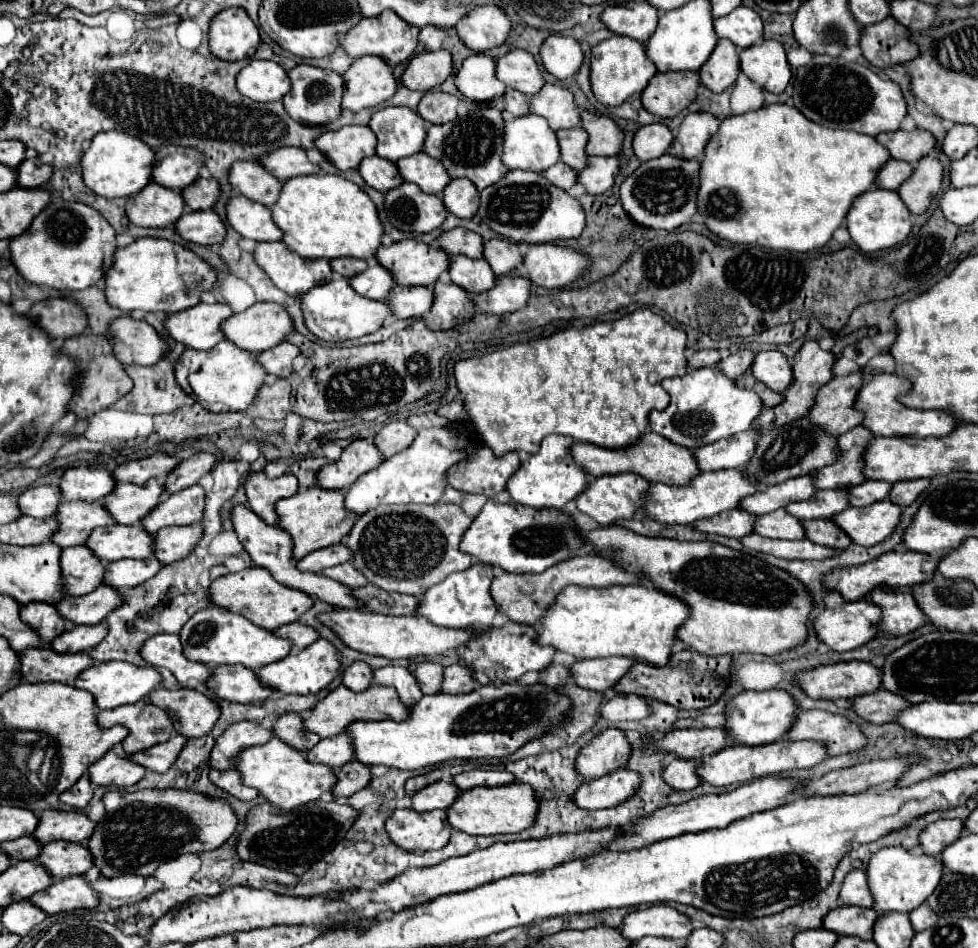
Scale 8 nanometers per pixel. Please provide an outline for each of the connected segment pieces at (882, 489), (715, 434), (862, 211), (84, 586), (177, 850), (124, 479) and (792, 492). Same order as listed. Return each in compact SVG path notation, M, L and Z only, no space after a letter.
M865 481L865 483L849 489L849 501L853 507L867 507L871 503L887 499L891 487L893 485L885 483L885 481Z
M703 367L683 377L663 379L661 385L671 395L671 403L665 411L651 411L649 427L665 439L693 451L705 443L715 443L717 439L747 431L763 411L761 397L755 391L737 387L735 381L717 367Z
M871 189L853 201L853 205L845 217L845 227L847 227L853 243L863 253L873 253L873 251L881 251L881 249L889 249L889 247L899 245L911 231L909 217L911 217L911 213L905 207L905 203L901 203L897 191Z
M85 545L65 547L61 553L61 573L69 595L85 595L101 585L107 563L101 563Z
M139 789L139 791L109 791L103 797L105 803L105 817L97 823L95 833L89 839L89 851L93 853L95 865L101 869L103 877L119 877L125 873L137 873L137 875L153 875L157 867L161 867L165 861L177 859L177 855L183 853L201 853L211 851L209 847L221 847L227 843L227 839L235 833L239 819L233 811L233 807L225 799L209 797L195 791L181 791L181 789Z
M157 451L151 457L137 459L137 461L127 461L123 465L117 465L113 469L113 477L117 479L117 483L141 485L141 483L147 483L151 477L165 479L177 465L179 465L177 455Z
M803 475L803 477L787 479L785 483L779 483L779 485L767 487L765 491L759 491L751 497L745 497L739 503L739 507L755 515L765 515L769 511L783 509L789 503L811 499L815 493L817 493L817 487L813 487L813 475Z

